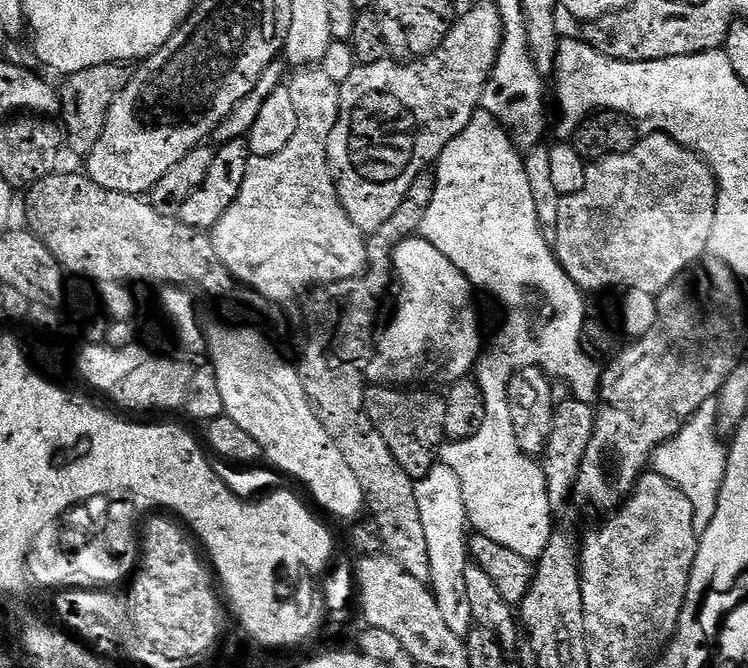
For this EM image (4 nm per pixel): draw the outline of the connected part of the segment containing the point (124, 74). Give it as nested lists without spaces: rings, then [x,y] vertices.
[[[123,63],[90,66],[86,70],[69,72],[63,77],[64,85],[59,85],[60,110],[59,119],[62,121],[62,136],[66,148],[77,152],[80,158],[87,157],[88,151],[94,146],[106,126],[106,118],[110,114],[110,106],[114,106],[114,98],[126,90],[129,69]]]

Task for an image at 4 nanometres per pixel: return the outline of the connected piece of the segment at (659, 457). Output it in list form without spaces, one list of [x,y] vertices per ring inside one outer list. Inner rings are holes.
[[[715,403],[702,405],[695,416],[683,426],[675,437],[659,445],[652,453],[651,467],[662,478],[666,478],[694,506],[694,530],[701,533],[714,522],[714,510],[718,510],[718,494],[722,490],[722,478],[728,465],[728,448],[716,437],[718,433],[718,408]]]

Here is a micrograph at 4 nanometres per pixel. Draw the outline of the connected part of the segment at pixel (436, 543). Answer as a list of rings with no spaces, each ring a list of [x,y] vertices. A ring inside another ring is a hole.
[[[438,462],[434,467],[431,468],[429,474],[415,483],[414,488],[416,501],[418,502],[418,515],[422,517],[422,526],[426,529],[426,550],[428,553],[430,553],[430,587],[432,590],[432,596],[438,602],[438,610],[441,612],[444,621],[446,621],[446,626],[450,626],[450,630],[454,630],[454,634],[458,634],[462,638],[467,637],[468,631],[474,626],[474,621],[471,612],[469,595],[466,590],[466,568],[470,563],[470,553],[468,550],[468,541],[470,536],[468,532],[467,534],[464,533],[464,528],[466,530],[469,527],[469,522],[467,518],[465,502],[462,501],[461,482],[459,481],[454,470],[450,470],[449,467]]]

